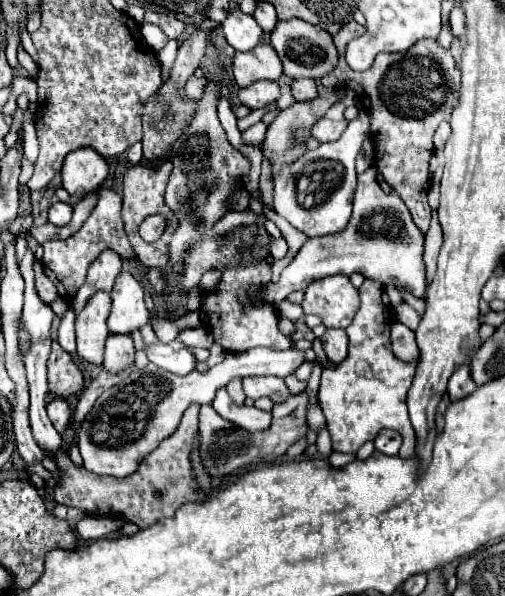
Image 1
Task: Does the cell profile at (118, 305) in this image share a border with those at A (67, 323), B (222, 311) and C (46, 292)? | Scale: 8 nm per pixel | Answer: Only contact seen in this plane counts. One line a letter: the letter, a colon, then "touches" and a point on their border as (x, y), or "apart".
A: apart
B: apart
C: apart

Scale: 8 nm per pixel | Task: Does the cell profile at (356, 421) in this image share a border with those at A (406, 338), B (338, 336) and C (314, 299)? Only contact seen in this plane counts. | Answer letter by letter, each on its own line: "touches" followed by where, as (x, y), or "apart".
A: touches (391, 348)
B: touches (347, 346)
C: touches (357, 308)

